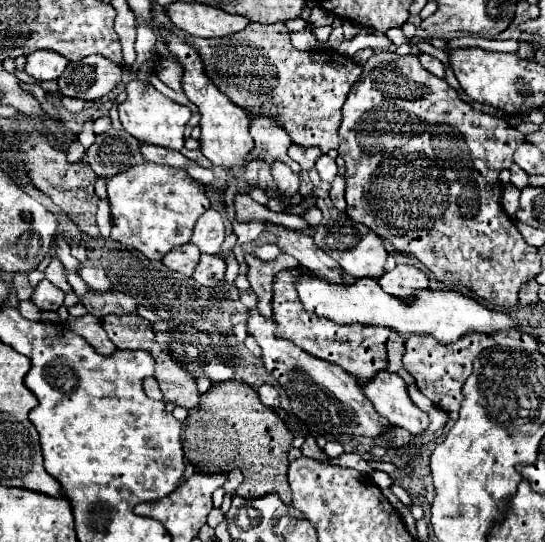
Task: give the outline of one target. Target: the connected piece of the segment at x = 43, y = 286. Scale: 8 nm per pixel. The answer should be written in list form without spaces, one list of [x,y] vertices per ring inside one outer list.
[[[41,280],[31,300],[43,310],[59,310],[59,306],[63,304],[63,298],[65,298],[63,290],[57,290],[57,286],[53,286],[49,280]]]

